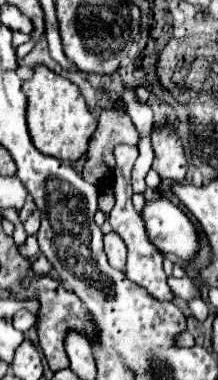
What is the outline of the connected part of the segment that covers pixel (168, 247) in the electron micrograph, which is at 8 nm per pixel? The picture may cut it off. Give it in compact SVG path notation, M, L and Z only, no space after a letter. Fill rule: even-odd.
M166 199L146 201L142 209L148 239L160 249L160 253L174 253L184 261L190 261L198 249L198 235L190 219Z

